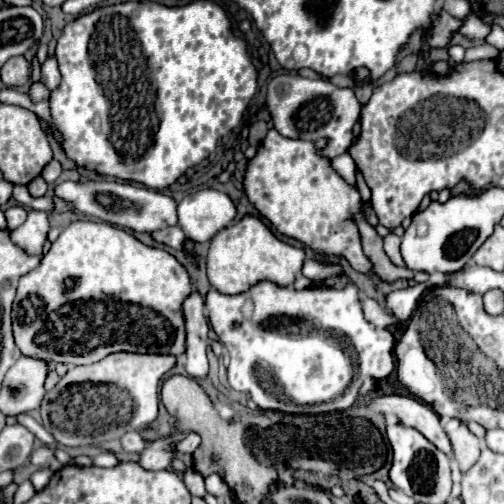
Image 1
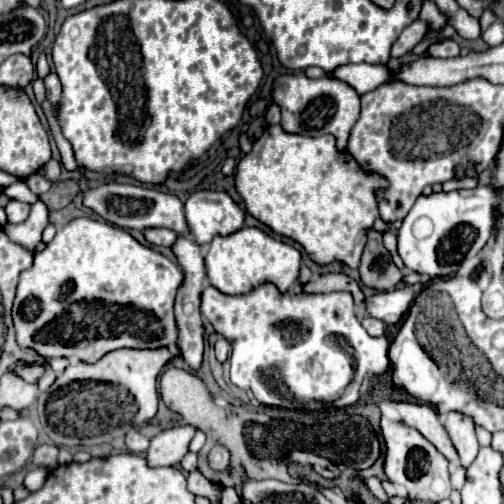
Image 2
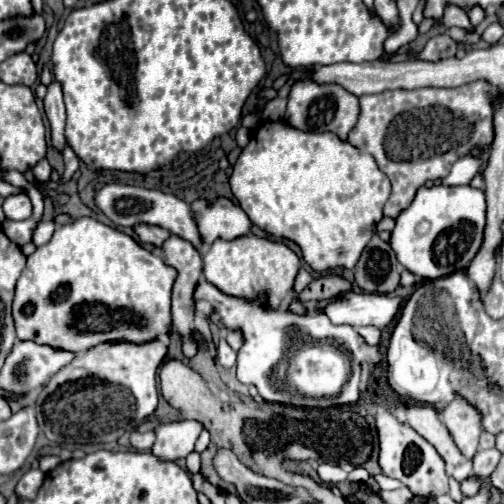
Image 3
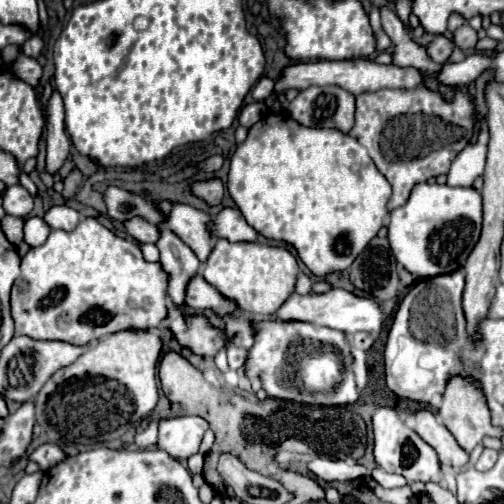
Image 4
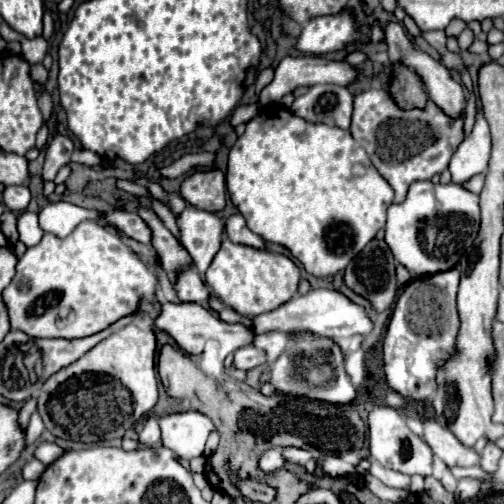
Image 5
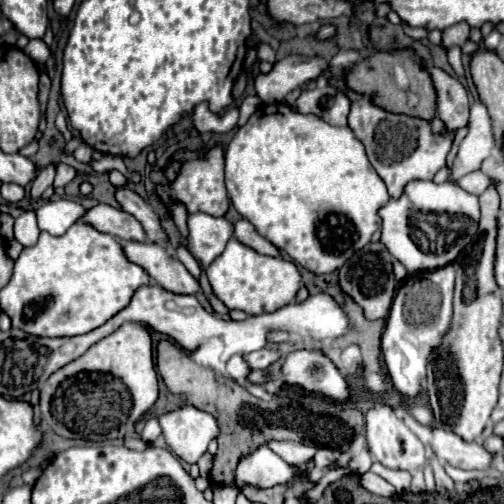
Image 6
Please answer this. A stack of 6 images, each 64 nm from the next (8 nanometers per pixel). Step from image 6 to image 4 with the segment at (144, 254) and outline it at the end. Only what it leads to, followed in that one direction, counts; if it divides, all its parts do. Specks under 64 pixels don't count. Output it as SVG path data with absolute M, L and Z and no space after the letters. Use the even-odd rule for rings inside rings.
M196 274L190 280L188 292L186 292L186 304L192 310L214 310L220 318L226 318L226 316L238 312L238 304L224 298L214 286L210 286L202 278L202 274Z

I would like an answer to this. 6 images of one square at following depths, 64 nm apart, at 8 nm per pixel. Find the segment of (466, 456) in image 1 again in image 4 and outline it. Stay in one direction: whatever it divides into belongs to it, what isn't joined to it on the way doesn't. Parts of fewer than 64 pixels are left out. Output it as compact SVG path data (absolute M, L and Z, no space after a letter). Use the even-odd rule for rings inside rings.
M454 376L444 392L444 402L442 408L438 410L438 420L452 432L452 436L456 438L456 442L466 450L472 452L476 448L476 444L480 444L480 440L488 434L490 430L490 410L486 406L486 398L482 394L482 390L478 388L478 384L472 378L462 378L462 376Z

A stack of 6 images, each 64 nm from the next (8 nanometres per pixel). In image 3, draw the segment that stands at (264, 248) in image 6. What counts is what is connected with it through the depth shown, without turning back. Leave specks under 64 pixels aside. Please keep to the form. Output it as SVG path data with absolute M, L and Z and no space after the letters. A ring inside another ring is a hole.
M198 198L190 204L190 210L202 244L212 244L216 238L234 240L250 232L250 220L246 212L228 198L216 198L214 202Z

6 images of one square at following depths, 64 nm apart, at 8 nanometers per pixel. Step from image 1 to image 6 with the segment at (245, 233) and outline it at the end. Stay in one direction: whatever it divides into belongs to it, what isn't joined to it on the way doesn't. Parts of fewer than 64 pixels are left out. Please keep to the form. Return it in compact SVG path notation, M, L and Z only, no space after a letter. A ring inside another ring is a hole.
M230 238L224 254L220 254L206 270L210 286L214 294L226 304L228 310L242 310L246 314L264 314L274 312L296 298L300 288L300 272L294 262L284 258L262 256L256 250L240 244L238 240Z

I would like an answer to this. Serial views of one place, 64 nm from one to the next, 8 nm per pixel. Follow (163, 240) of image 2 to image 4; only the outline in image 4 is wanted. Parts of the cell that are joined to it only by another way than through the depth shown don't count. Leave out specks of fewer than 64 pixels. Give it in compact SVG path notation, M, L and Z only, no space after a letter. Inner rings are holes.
M132 218L132 220L128 220L128 222L124 222L124 226L126 226L126 230L128 230L128 234L130 236L134 236L138 242L152 242L152 244L156 244L156 240L160 238L160 228L158 226L154 226L154 224L150 224L150 222L146 222L144 218Z

